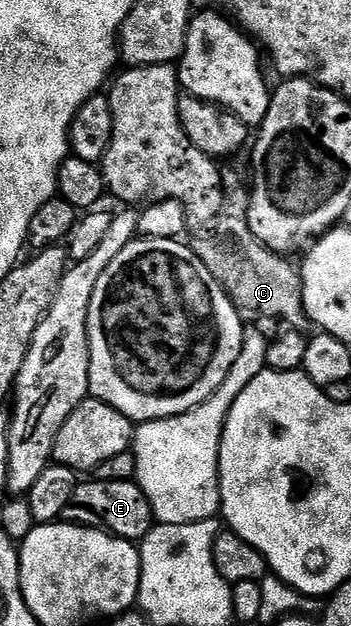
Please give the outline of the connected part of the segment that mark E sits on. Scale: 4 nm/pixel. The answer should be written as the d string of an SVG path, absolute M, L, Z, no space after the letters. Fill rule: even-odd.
M81 481L76 487L70 504L66 504L63 521L71 522L74 526L89 526L95 530L104 530L108 534L115 534L117 538L124 538L133 544L143 542L154 525L150 500L135 481Z

